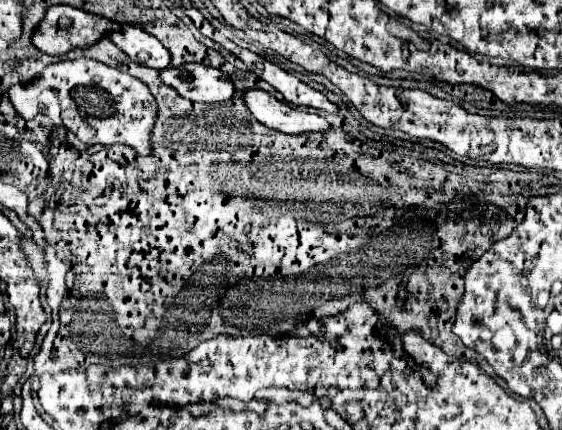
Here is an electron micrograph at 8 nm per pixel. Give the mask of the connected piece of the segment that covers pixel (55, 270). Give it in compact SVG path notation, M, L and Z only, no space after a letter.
M35 228L35 242L45 250L47 256L47 270L49 270L49 290L47 290L47 304L53 310L53 316L57 318L57 310L61 304L61 298L65 294L65 266L61 266L61 260L57 254L53 254L53 248L47 244L43 228Z

